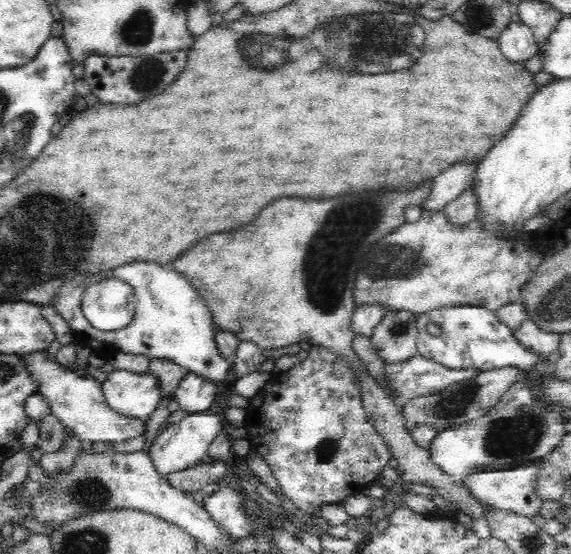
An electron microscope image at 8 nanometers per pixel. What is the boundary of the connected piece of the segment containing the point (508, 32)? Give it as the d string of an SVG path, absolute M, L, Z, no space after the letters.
M512 22L506 25L497 40L502 54L511 62L525 62L536 55L538 45L533 31L523 23Z

